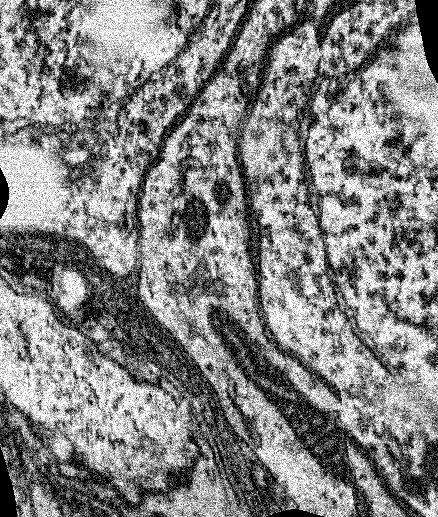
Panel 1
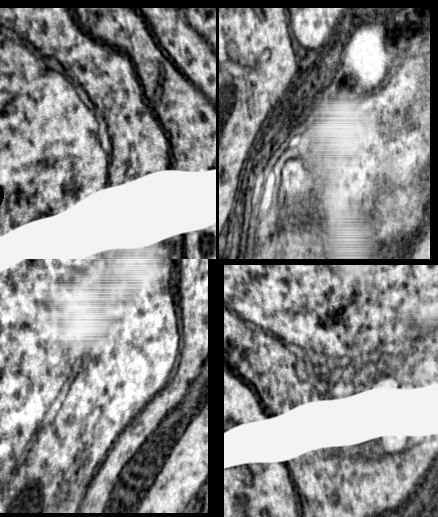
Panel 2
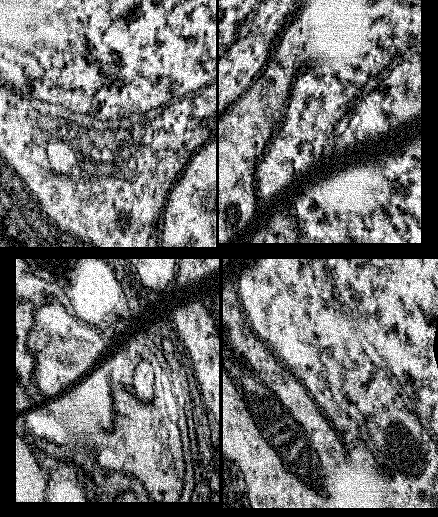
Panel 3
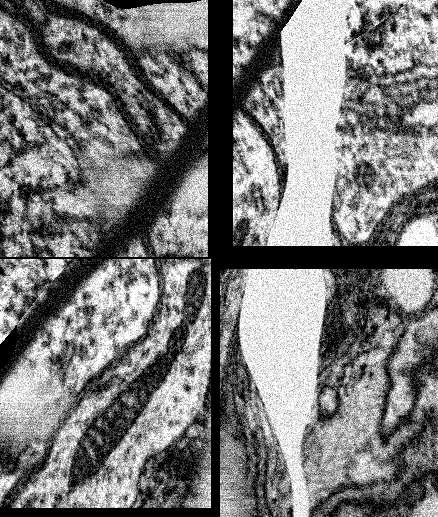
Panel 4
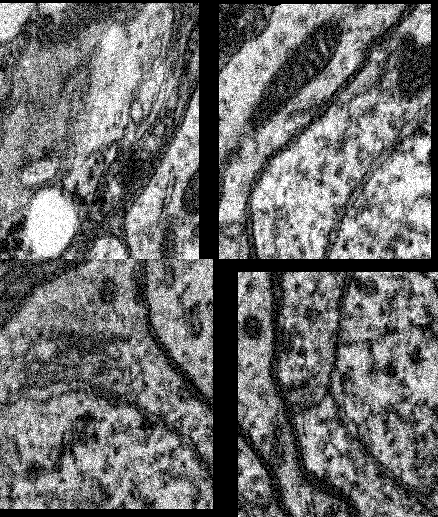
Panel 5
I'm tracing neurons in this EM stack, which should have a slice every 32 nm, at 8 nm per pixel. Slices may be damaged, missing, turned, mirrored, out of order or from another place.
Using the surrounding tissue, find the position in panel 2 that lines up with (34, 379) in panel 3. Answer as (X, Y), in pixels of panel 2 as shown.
(421, 155)

